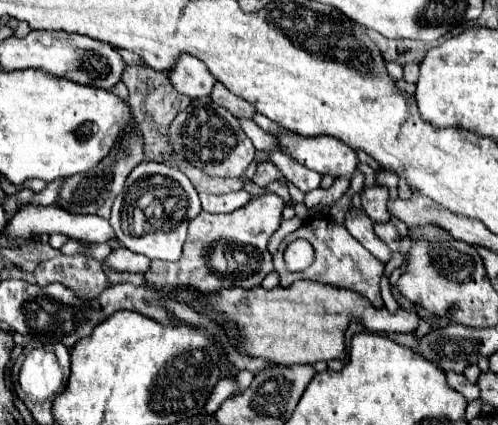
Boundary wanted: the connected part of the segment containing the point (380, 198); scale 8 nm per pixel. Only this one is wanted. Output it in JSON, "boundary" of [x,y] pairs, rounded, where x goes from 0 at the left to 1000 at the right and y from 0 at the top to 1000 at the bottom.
{"boundary":[[[763,433],[735,438],[735,442],[723,452],[727,489],[735,494],[735,504],[743,504],[743,513],[747,513],[751,527],[767,527],[767,522],[779,522],[779,518],[783,518],[783,508],[775,504],[779,461],[783,461],[779,438],[763,438]]]}

